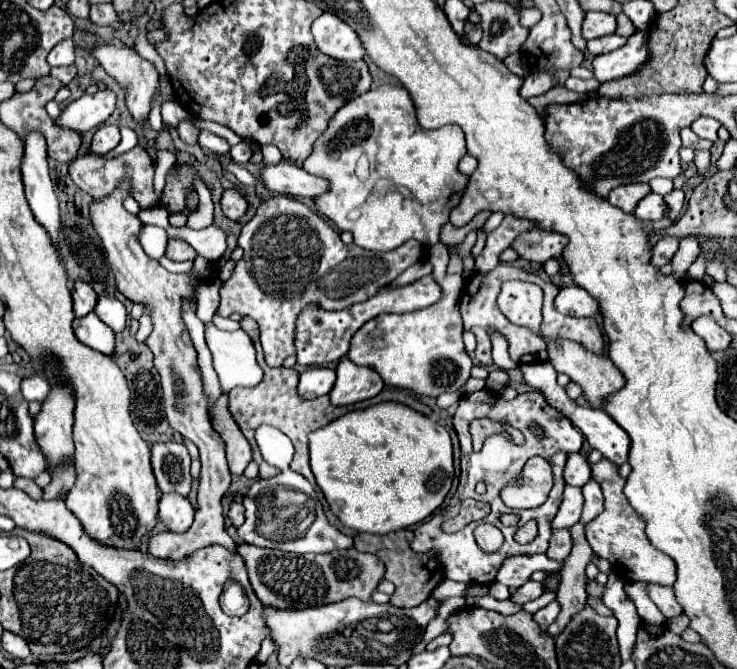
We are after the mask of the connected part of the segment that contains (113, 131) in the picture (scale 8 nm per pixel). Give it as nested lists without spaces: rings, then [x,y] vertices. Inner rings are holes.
[[[103,125],[95,131],[93,141],[91,141],[91,153],[95,155],[107,155],[111,149],[115,149],[119,145],[119,127],[117,125]]]

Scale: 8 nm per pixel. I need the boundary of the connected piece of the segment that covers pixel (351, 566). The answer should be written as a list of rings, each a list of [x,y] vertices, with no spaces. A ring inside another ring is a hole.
[[[247,543],[237,547],[239,555],[245,559],[249,569],[249,581],[253,591],[265,607],[289,611],[289,609],[309,609],[323,607],[329,603],[343,601],[347,597],[357,597],[361,601],[371,601],[371,593],[377,589],[385,575],[385,567],[377,555],[361,553],[355,547],[343,551],[331,551],[323,555],[305,553],[293,555],[275,549],[259,549]]]

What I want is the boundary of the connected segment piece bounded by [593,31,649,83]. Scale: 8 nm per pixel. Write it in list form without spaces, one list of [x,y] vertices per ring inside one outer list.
[[[637,31],[617,51],[603,53],[603,55],[597,55],[593,59],[595,79],[599,79],[599,83],[605,83],[605,81],[611,81],[611,79],[619,79],[619,77],[631,75],[633,71],[639,69],[639,65],[643,63],[643,57],[649,59],[647,33]]]

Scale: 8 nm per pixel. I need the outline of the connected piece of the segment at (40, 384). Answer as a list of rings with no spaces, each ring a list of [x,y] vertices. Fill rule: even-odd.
[[[33,375],[33,377],[27,377],[23,379],[21,383],[21,393],[27,401],[37,401],[37,403],[43,403],[49,395],[49,383],[41,377],[41,375]]]

